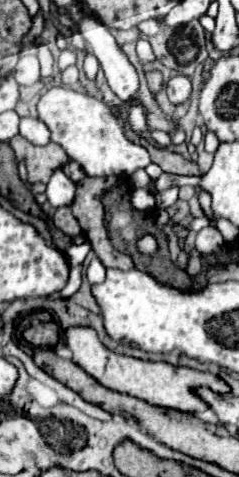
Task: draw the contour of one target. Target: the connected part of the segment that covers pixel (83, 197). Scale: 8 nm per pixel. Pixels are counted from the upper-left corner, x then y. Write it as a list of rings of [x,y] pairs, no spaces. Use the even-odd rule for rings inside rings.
[[[83,178],[77,182],[77,196],[71,204],[73,216],[79,220],[81,232],[85,234],[85,238],[89,240],[91,248],[95,250],[97,258],[101,254],[101,260],[105,260],[103,256],[107,254],[107,230],[103,224],[103,204],[101,198],[105,196],[105,192],[113,186],[113,180],[95,180],[95,178]]]

